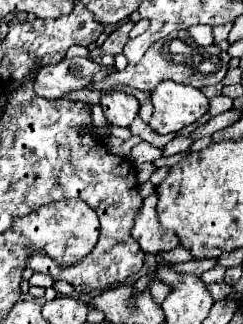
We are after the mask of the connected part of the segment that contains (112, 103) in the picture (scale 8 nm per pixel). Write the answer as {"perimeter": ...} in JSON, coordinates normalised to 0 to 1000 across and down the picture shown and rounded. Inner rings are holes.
{"perimeter":[[[461,281],[420,293],[412,324],[428,336],[428,361],[444,367],[444,380],[486,392],[527,392],[576,336],[576,318],[560,312],[560,299],[543,299],[519,281]]]}

